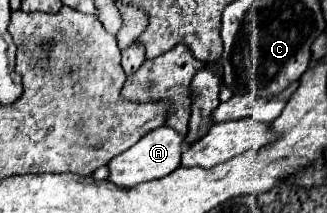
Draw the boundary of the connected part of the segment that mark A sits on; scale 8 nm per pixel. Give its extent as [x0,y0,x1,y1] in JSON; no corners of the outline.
[109,127,185,187]

